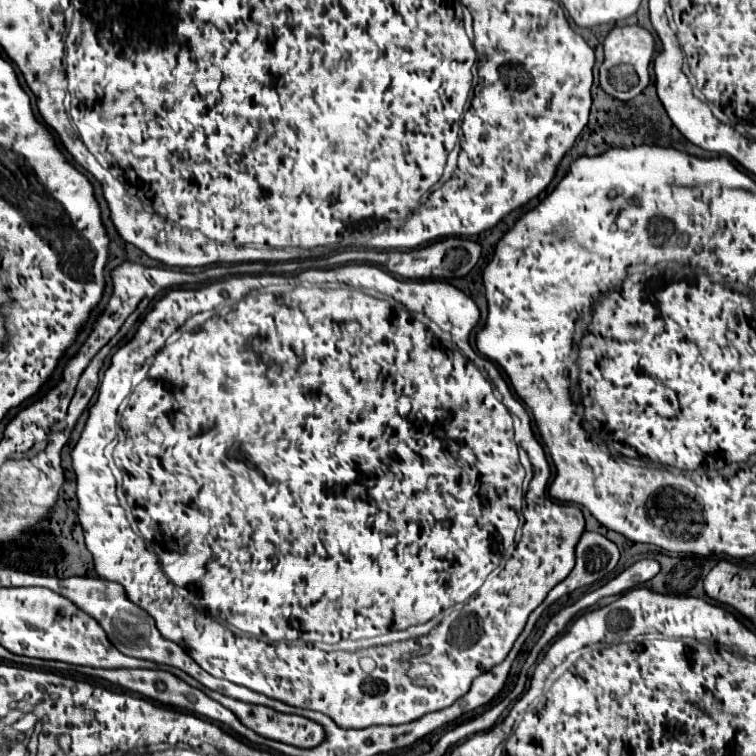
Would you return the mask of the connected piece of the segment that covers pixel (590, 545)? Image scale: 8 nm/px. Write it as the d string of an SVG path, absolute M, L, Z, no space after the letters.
M584 531L578 545L576 545L576 565L570 571L570 575L548 593L546 599L560 599L562 595L584 587L592 585L594 581L606 577L618 563L620 551L616 543L606 539L600 533L594 531Z

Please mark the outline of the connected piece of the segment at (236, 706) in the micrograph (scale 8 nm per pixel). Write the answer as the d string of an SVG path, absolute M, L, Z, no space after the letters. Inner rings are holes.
M210 691L206 693L208 697L212 697L214 701L222 703L224 707L232 709L236 713L236 717L246 725L250 727L252 731L256 731L258 735L262 737L268 737L268 739L276 739L276 741L284 741L288 745L296 745L296 747L316 747L322 739L324 739L324 729L306 719L306 717L300 717L300 715L286 715L286 713L280 713L280 711L274 711L270 707L264 707L264 705L254 705L254 703L244 703L244 701L238 701L238 699L232 699L232 697L226 697L226 695L220 695L216 691Z

